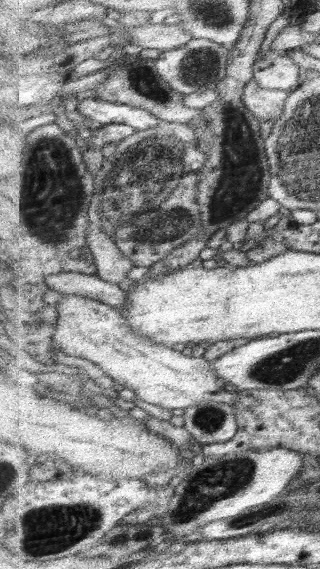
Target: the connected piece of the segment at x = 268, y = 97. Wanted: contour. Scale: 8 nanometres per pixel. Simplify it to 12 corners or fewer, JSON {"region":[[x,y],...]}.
{"region":[[253,79],[242,99],[260,122],[276,123],[292,91]]}

